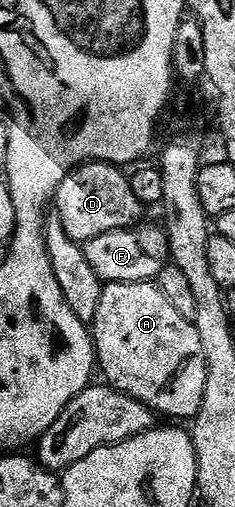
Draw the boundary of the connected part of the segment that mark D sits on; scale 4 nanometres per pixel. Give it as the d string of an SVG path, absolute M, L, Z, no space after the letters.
M106 161L82 165L72 170L58 187L54 198L55 216L60 218L62 227L66 227L66 235L81 243L106 231L133 228L143 218L140 216L146 209L134 195L131 185L129 174L123 168L109 165Z

